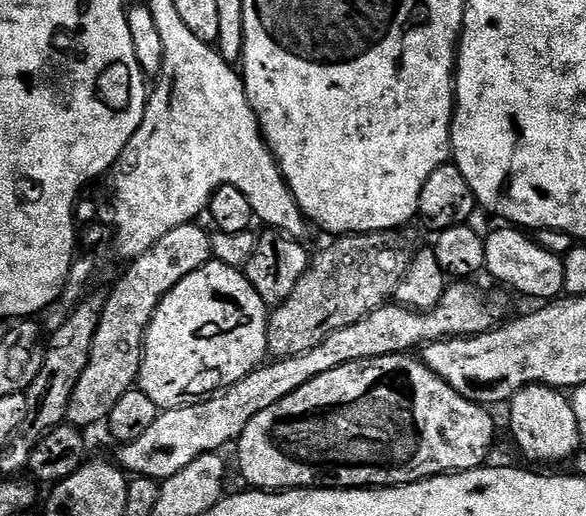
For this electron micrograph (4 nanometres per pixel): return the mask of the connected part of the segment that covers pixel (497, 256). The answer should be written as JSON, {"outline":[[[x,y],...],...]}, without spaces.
{"outline":[[[507,225],[492,232],[485,240],[487,276],[491,275],[496,282],[511,287],[518,295],[527,295],[530,299],[542,299],[538,301],[553,301],[563,294],[564,258],[542,247],[537,238],[531,237],[525,230]]]}

